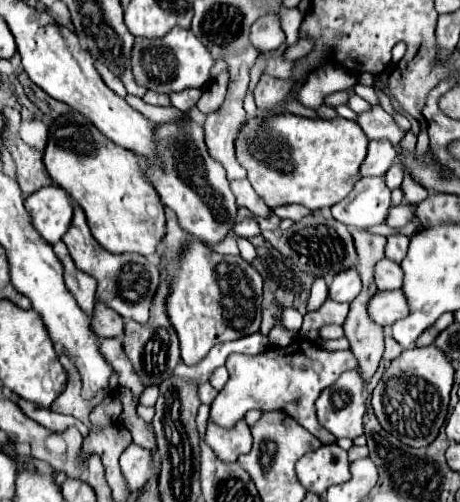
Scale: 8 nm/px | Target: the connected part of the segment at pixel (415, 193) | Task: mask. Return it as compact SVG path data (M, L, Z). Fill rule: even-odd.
M404 178L404 182L402 182L402 192L404 192L404 204L410 204L410 206L420 204L420 202L428 196L428 192L422 190L422 188L418 186L418 182L412 182L412 178Z

